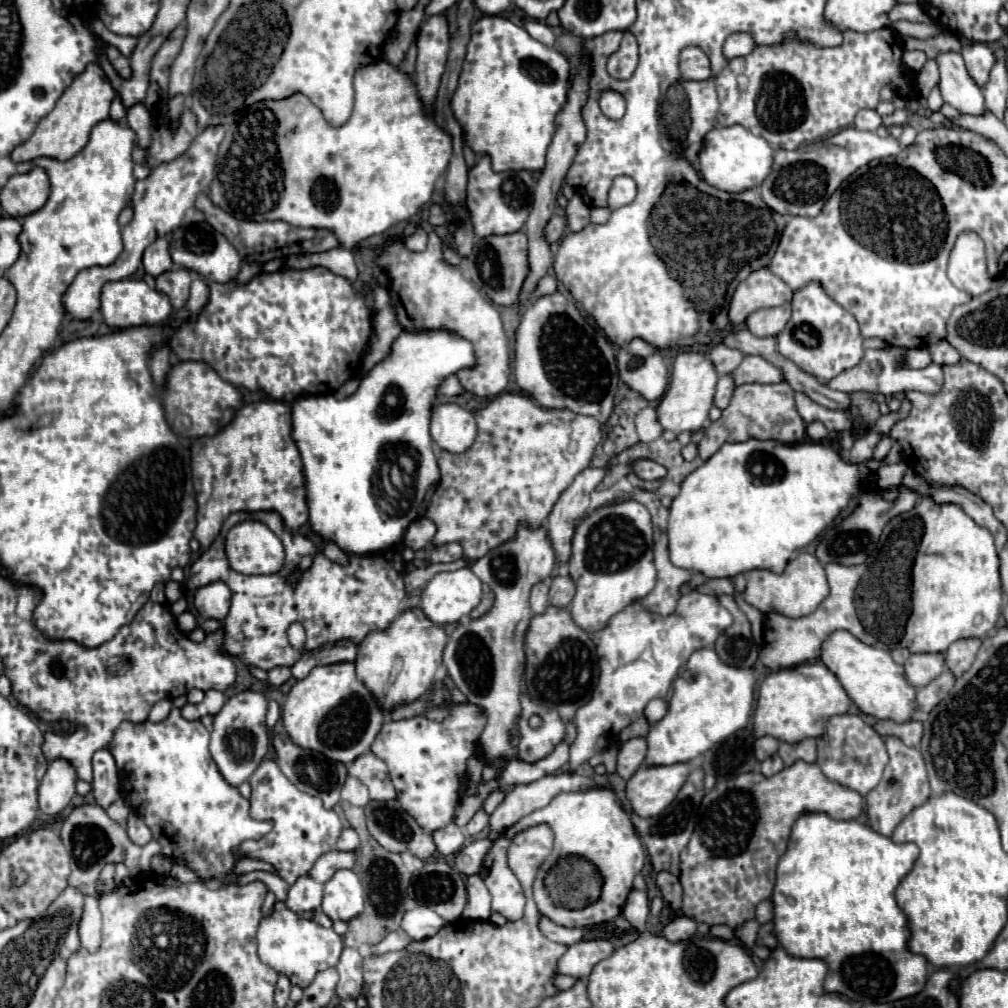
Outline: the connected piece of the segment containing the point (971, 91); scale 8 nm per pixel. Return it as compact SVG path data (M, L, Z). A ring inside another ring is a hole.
M946 52L936 58L940 66L940 94L946 104L954 106L962 114L982 116L988 112L982 88L968 74L960 54Z

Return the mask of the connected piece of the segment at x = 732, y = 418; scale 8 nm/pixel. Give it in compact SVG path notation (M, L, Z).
M742 384L734 390L732 402L722 410L722 416L712 422L704 430L704 438L698 444L700 458L708 460L712 454L720 450L726 442L746 442L750 438L756 440L778 440L784 444L800 442L806 434L806 424L800 418L794 404L794 390L790 384Z

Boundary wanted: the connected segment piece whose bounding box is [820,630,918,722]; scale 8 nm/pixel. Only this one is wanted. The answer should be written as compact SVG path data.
M838 630L824 644L820 658L834 674L838 674L840 684L864 714L894 722L908 722L916 716L916 688L906 680L904 668L892 660L890 652L868 646L858 638L852 638L846 630Z

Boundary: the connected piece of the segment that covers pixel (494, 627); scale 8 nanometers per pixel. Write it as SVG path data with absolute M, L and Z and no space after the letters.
M520 524L514 538L492 548L486 556L470 562L472 572L490 586L496 600L488 614L466 624L458 624L448 638L444 650L444 668L452 676L454 684L468 696L470 702L486 708L486 726L480 734L480 750L492 768L500 768L502 762L516 758L512 746L512 734L520 718L520 678L524 670L524 630L528 630L528 618L532 610L528 604L530 590L536 582L546 580L552 574L556 552L548 540L546 526L530 528Z

